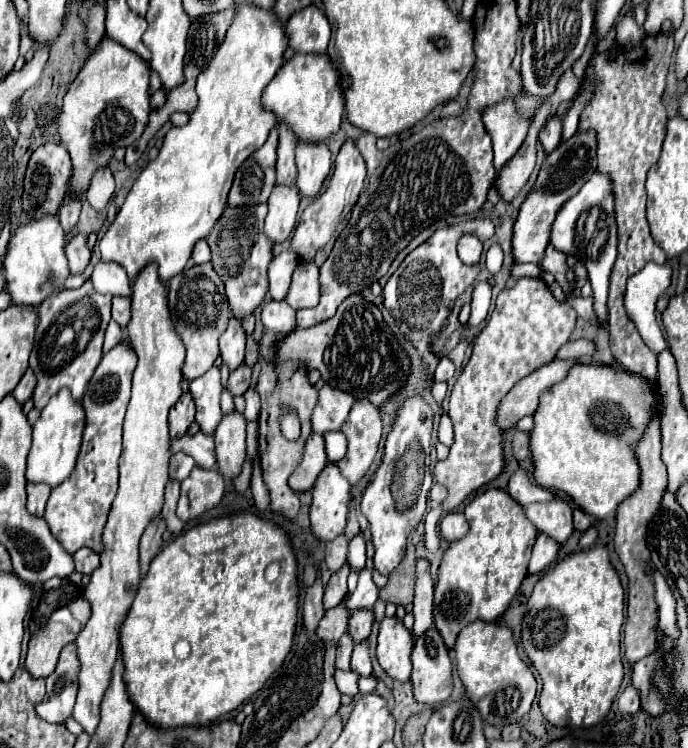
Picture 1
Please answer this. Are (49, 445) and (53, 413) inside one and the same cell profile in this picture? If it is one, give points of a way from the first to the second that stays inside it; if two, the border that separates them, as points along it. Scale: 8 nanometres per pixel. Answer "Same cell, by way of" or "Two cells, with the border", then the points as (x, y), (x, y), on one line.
Same cell, by way of (54, 440)

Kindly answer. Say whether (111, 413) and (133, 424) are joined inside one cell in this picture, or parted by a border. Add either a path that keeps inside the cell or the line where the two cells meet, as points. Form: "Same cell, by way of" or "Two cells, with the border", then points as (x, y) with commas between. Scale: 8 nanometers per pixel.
Two cells, with the border (114, 502), (117, 490), (119, 489), (119, 458), (123, 449), (123, 422), (130, 400), (133, 374), (137, 367), (137, 355), (129, 342)

